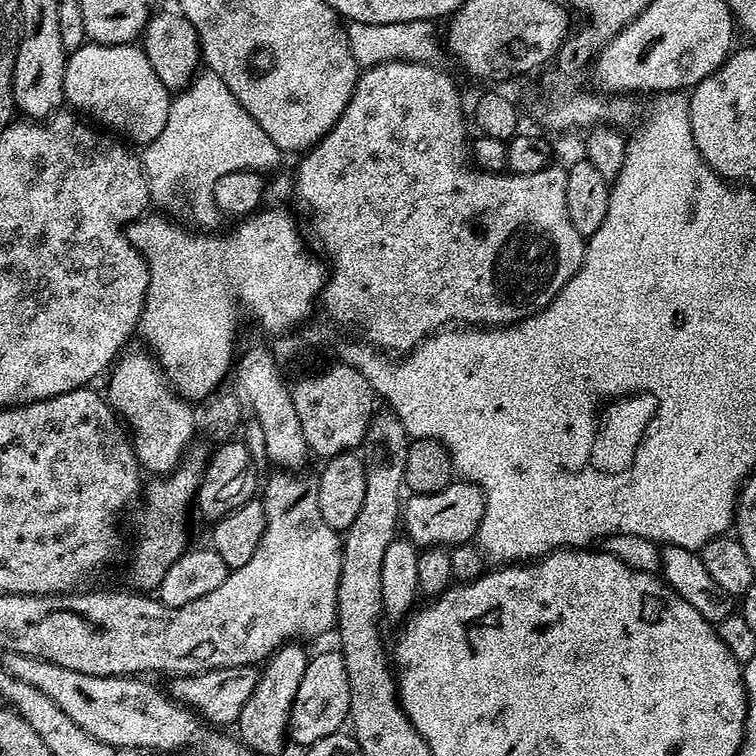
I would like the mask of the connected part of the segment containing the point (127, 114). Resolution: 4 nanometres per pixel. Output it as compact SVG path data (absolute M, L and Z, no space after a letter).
M86 42L81 48L74 50L64 62L64 99L89 121L103 126L109 133L133 145L137 144L136 146L154 142L154 138L162 134L162 126L166 126L166 114L170 114L172 105L168 88L162 86L158 74L154 74L154 66L150 66L150 58L146 58L143 47L135 43L104 45Z

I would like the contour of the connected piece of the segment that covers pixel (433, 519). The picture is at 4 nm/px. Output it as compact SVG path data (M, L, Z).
M456 478L450 486L446 486L446 490L438 490L434 494L422 494L421 496L409 495L402 504L402 532L420 550L466 544L475 541L476 531L480 528L482 514L485 510L484 491L476 484L470 484L463 478Z

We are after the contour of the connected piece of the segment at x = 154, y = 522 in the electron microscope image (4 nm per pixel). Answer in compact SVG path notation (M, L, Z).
M199 442L193 443L171 472L149 479L152 481L143 485L140 513L136 516L136 545L132 548L132 561L128 564L133 589L144 594L155 593L166 576L166 570L170 570L170 566L174 566L189 547L188 511L193 511L196 491L204 478L209 455L209 449L204 449Z

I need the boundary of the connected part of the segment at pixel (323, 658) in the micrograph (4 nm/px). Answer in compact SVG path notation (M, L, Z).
M339 651L320 652L309 659L306 674L298 686L298 694L292 703L292 713L288 719L291 739L296 739L300 746L318 742L326 734L334 734L345 727L349 719L350 682L346 674L346 662Z

